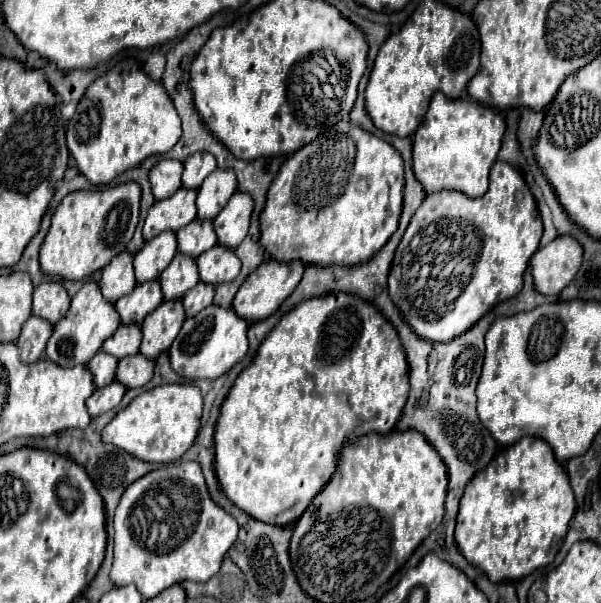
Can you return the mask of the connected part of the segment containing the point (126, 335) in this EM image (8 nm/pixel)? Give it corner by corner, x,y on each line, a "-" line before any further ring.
120,326
110,338
104,340
102,344
102,350
106,354
112,354
114,358
124,358
124,356
132,356
132,354
138,354
138,348
140,348
140,342
142,342
142,332
140,332
140,326

